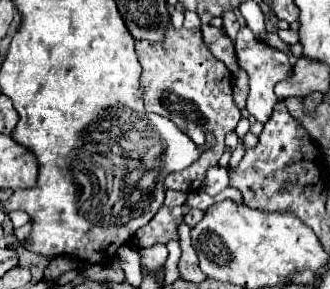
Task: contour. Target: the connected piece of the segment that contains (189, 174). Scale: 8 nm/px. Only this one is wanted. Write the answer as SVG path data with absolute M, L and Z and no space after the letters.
M172 28L166 30L166 42L136 42L136 54L138 54L138 62L142 66L142 76L140 76L140 84L144 90L144 108L146 112L156 112L160 116L170 118L182 132L186 132L192 140L198 140L200 146L206 144L206 134L214 136L214 146L202 152L202 158L198 158L198 162L194 162L194 166L188 166L186 170L178 172L178 174L170 174L164 182L166 188L172 190L180 190L180 192L188 192L194 194L202 188L202 182L206 178L206 170L216 166L220 156L224 154L224 138L228 132L232 132L240 120L240 110L234 104L232 98L232 74L226 68L224 62L220 62L218 58L214 58L210 54L210 50L206 48L204 40L202 40L202 32L200 28Z

